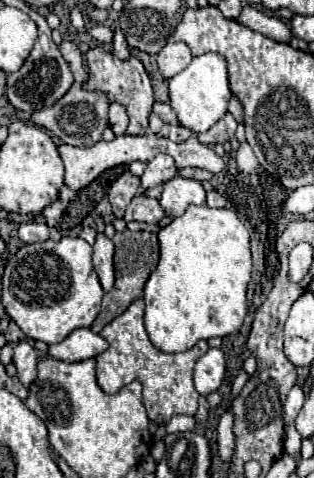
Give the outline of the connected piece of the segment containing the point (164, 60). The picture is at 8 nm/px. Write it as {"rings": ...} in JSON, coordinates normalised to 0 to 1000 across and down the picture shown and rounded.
{"rings":[[[538,84],[519,105],[500,113],[500,134],[506,146],[525,163],[551,163],[557,155],[570,155],[583,142],[596,142],[596,134],[608,130],[608,105],[596,100],[596,92],[583,88],[551,88]]]}

